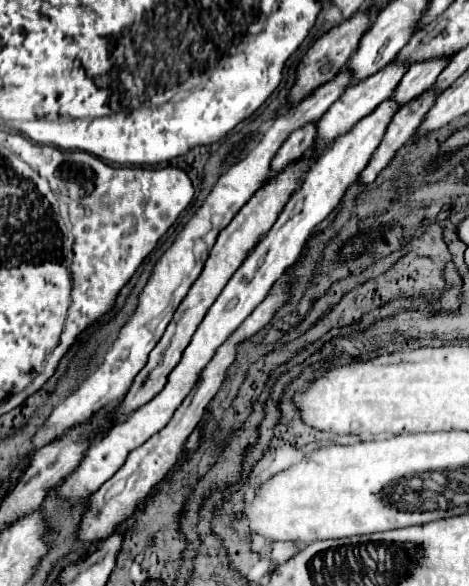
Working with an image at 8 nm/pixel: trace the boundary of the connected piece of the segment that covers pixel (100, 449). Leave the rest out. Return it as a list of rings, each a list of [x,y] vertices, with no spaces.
[[[385,99],[369,117],[363,117],[349,133],[345,133],[345,137],[339,137],[339,141],[333,141],[333,145],[315,161],[315,165],[309,169],[307,177],[303,179],[299,191],[291,195],[285,209],[273,223],[273,229],[269,229],[269,233],[261,239],[261,243],[249,253],[249,257],[243,261],[237,273],[233,273],[233,277],[229,279],[221,295],[209,307],[205,319],[201,321],[195,335],[191,337],[191,343],[183,351],[183,357],[177,369],[173,369],[173,373],[169,375],[163,391],[157,397],[153,397],[147,405],[137,409],[133,415],[129,415],[125,423],[115,425],[113,431],[109,431],[101,441],[95,441],[95,445],[91,445],[81,465],[61,483],[59,491],[63,497],[85,499],[87,495],[95,493],[107,479],[111,479],[117,473],[117,469],[125,463],[125,457],[133,449],[143,445],[151,435],[155,435],[171,421],[175,409],[193,389],[199,377],[199,371],[209,363],[215,349],[241,325],[241,321],[245,321],[245,317],[257,307],[257,303],[261,303],[267,297],[273,281],[277,281],[277,277],[281,277],[281,273],[299,259],[303,243],[307,241],[311,229],[331,213],[331,209],[343,199],[347,187],[357,181],[357,175],[367,165],[373,149],[377,149],[377,145],[381,143],[381,137],[393,113],[397,113],[397,109],[399,107],[393,101]]]

